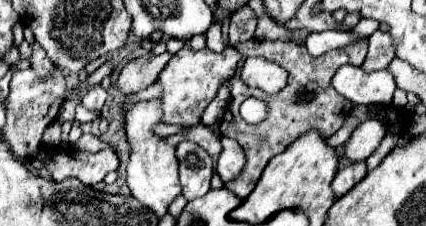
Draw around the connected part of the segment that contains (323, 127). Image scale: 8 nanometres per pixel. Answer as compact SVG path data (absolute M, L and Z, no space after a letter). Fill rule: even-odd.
M249 39L249 41L237 43L235 49L241 55L245 55L245 57L251 57L251 55L265 57L267 61L273 61L273 63L281 65L289 73L287 87L283 87L283 91L277 93L277 95L273 95L273 97L269 97L267 93L263 93L259 89L247 87L239 79L239 73L231 79L231 103L229 103L229 109L225 111L225 117L221 121L221 133L239 141L239 145L245 151L247 163L243 167L243 173L239 173L239 177L235 177L233 181L229 181L225 187L231 193L235 193L239 199L245 199L253 191L255 183L259 181L265 165L275 155L283 153L297 137L301 137L303 133L307 133L311 129L317 129L319 133L323 133L323 139L329 139L333 133L337 133L341 129L341 125L345 123L345 119L349 117L349 113L353 109L353 103L347 101L343 95L339 95L333 89L331 79L333 79L335 71L341 65L361 65L365 61L367 41L357 41L357 43L347 45L343 49L327 51L321 57L311 57L307 53L305 45L283 43L283 41L253 41L253 39ZM303 93L309 93L309 95L305 95L307 101L299 101L299 99L303 99L303 97L299 97ZM249 96L261 97L267 103L267 107L269 107L267 119L261 121L261 123L257 123L257 125L245 123L243 117L239 115L241 103Z

